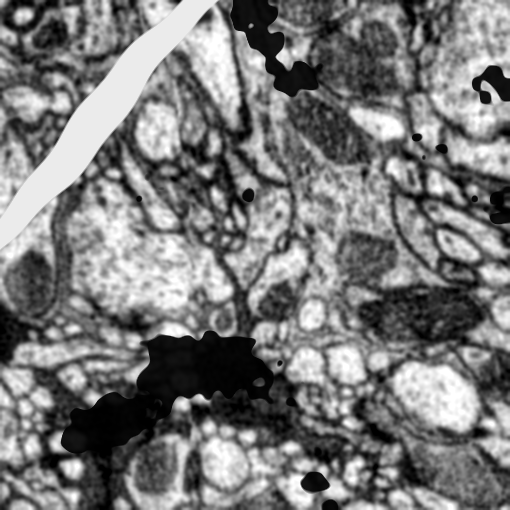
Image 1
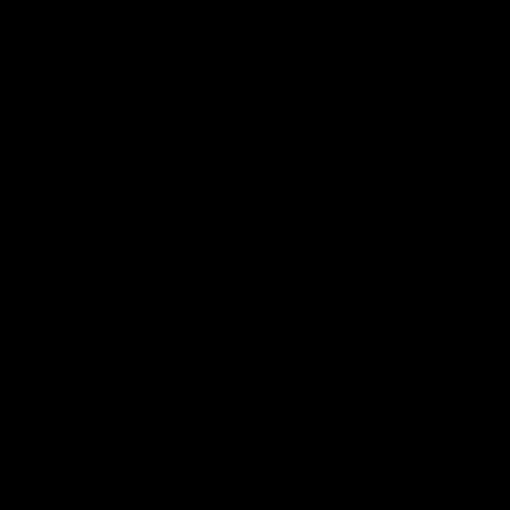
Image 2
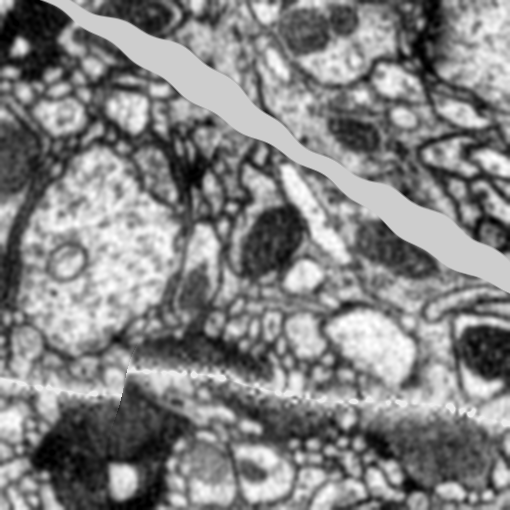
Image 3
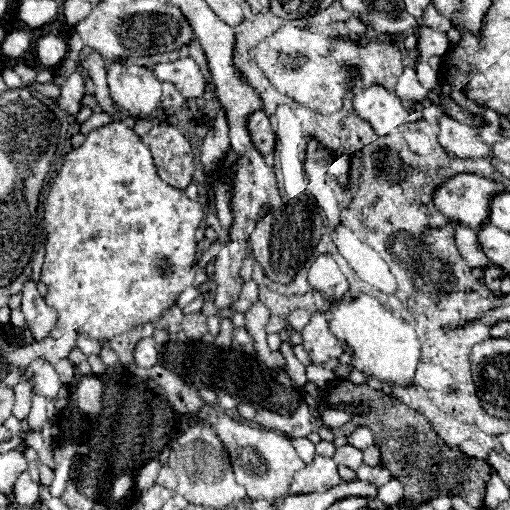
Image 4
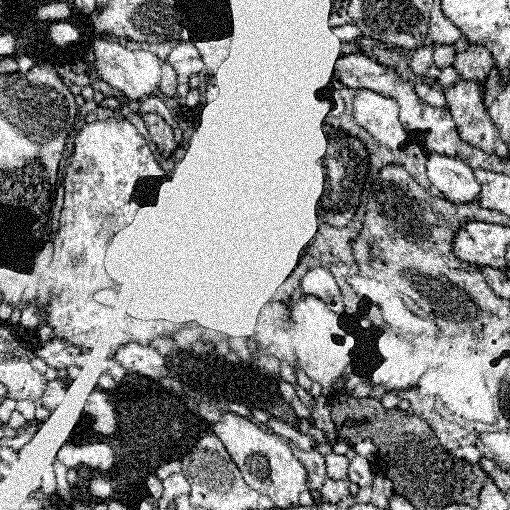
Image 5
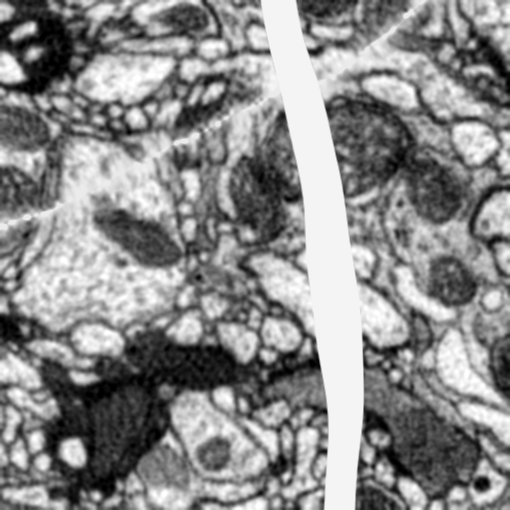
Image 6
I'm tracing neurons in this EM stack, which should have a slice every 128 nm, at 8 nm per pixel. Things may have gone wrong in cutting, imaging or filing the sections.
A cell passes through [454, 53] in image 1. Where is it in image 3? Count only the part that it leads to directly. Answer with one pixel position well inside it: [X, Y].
[489, 39]

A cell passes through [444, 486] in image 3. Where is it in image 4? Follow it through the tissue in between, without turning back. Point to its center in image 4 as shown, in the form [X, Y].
[460, 505]

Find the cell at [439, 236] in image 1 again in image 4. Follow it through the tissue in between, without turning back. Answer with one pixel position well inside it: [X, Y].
[504, 250]

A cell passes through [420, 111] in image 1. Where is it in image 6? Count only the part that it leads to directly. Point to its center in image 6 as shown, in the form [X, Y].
[384, 88]

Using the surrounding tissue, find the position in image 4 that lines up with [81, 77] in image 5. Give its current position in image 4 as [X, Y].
[75, 94]

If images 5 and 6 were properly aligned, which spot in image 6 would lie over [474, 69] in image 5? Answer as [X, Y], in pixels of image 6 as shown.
[494, 54]

